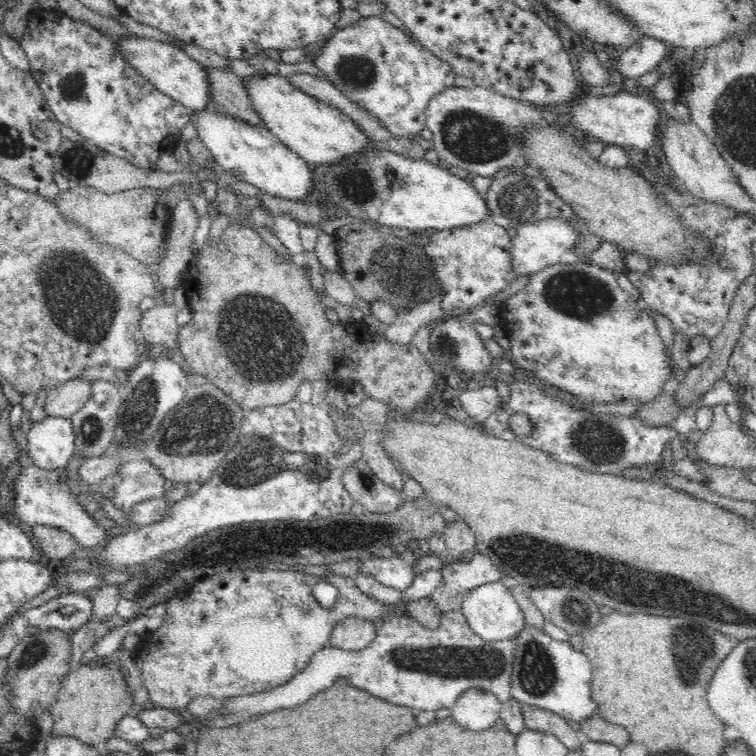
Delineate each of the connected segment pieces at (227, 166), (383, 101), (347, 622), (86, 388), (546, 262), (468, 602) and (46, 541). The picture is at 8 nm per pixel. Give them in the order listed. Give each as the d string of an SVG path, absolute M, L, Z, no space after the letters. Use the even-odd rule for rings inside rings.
M211 106L194 111L193 119L197 136L212 153L220 169L260 190L294 202L305 200L314 192L314 174L308 163L278 140L266 127L251 125L249 122L224 115Z
M361 17L351 26L336 31L326 40L320 56L314 62L326 75L326 80L338 88L344 96L358 106L364 107L364 110L384 123L390 130L390 136L400 137L406 141L420 135L419 132L425 127L427 121L425 110L429 101L436 94L455 87L455 72L450 64L440 60L420 43L413 43L402 30L380 17Z
M350 616L338 622L332 629L328 642L323 648L336 647L342 650L362 650L377 636L372 620Z
M76 377L48 390L44 405L47 416L70 419L91 395L92 383L93 381Z
M548 218L522 226L513 238L510 249L511 266L515 276L533 275L548 266L565 261L571 256L572 248L578 240L581 231L574 227L574 223L563 218Z
M500 581L477 586L471 590L464 597L460 609L467 618L469 627L486 642L498 642L513 638L526 624L520 605L516 603L514 596L504 586L504 583L500 583Z
M36 525L32 530L40 552L48 558L63 560L80 548L79 542L65 530L48 525Z

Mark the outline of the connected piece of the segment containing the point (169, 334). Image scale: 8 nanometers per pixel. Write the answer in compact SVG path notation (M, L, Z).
M170 301L164 302L163 304L156 304L146 310L146 312L142 314L139 329L141 340L152 345L164 345L164 347L168 347L168 349L174 349L174 351L179 352L179 348L177 348L177 332L180 325L178 325L178 318L176 317L178 312L179 309L171 304Z

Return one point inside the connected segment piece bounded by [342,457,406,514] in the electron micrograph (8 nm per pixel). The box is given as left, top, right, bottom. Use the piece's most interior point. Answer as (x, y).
(368, 493)

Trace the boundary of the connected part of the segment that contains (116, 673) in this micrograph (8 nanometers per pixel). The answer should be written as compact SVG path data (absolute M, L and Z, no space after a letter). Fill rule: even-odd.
M96 659L82 662L81 665L70 670L64 678L62 688L58 691L57 699L51 704L49 713L53 718L51 736L73 736L88 746L103 746L107 740L114 736L118 721L124 715L129 715L134 704L131 693L132 686L128 681L128 675L124 667L118 663L103 664Z

